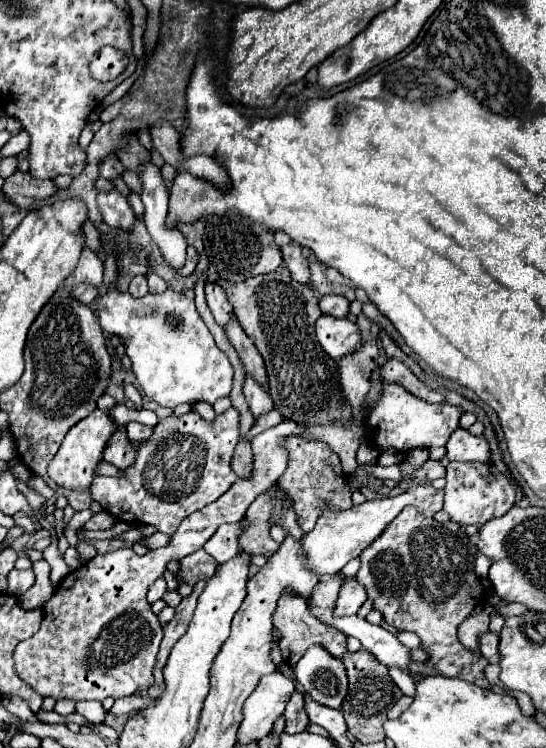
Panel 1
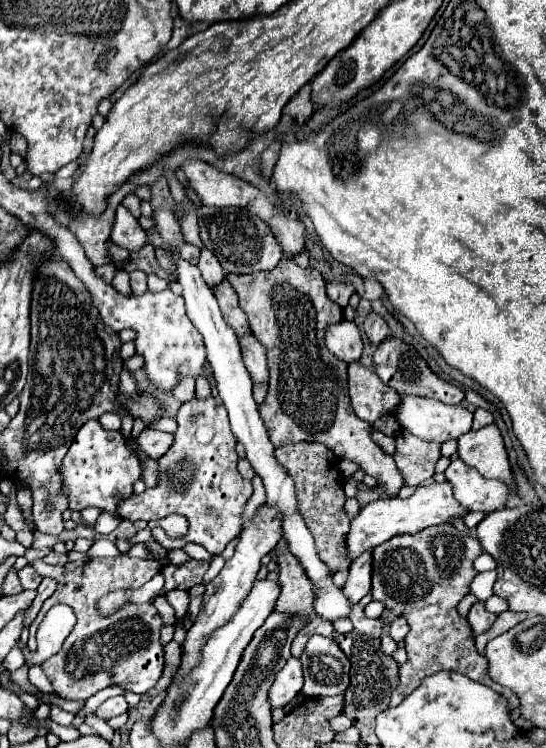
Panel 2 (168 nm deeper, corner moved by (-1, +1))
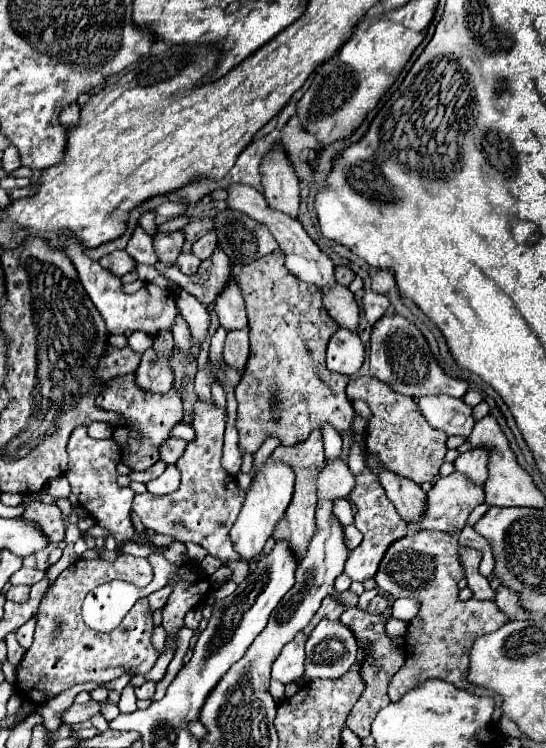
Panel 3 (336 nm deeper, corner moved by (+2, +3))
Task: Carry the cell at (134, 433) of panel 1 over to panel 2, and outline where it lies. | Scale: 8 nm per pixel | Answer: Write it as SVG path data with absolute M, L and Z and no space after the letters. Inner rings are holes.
M151 429L151 431L141 431L141 435L139 435L139 447L151 459L159 459L161 455L165 455L171 445L173 445L173 435L171 433Z

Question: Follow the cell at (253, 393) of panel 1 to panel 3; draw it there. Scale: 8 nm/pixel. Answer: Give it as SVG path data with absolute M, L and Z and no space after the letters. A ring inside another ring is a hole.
M234 279L228 283L220 299L216 301L216 315L220 325L226 331L236 331L242 327L248 327L248 315L244 309L244 299L240 295L240 289L236 287Z

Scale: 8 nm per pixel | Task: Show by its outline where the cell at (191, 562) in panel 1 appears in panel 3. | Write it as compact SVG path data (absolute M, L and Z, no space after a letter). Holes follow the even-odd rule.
M170 581L170 583L168 583L166 587L162 587L160 591L154 591L154 593L148 595L148 601L150 601L150 607L152 607L152 609L160 609L160 607L166 605L166 599L168 599L170 593L172 593L172 585L174 585L174 581Z

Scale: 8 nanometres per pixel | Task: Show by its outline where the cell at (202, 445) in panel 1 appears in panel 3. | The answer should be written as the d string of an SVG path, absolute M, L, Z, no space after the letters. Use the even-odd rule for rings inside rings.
M198 399L194 403L192 429L196 433L194 441L186 445L184 455L176 461L178 471L182 473L180 489L168 495L142 493L132 501L132 511L140 517L146 529L152 529L162 535L174 537L180 543L198 543L210 555L218 557L222 563L236 561L238 555L230 543L230 527L234 525L240 507L248 489L242 489L234 475L222 467L222 439L226 427L226 409L216 403L206 403Z

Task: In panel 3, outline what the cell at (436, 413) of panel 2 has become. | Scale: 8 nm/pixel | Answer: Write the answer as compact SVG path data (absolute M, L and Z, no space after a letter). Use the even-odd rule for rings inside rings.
M430 395L430 397L420 397L418 407L424 419L434 429L444 431L446 435L468 437L472 433L474 427L472 407L466 405L462 399L446 395Z

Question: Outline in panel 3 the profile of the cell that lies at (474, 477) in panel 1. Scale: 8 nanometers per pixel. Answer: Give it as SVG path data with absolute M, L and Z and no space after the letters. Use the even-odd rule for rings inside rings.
M470 449L454 461L454 467L456 467L458 473L466 475L474 485L482 487L488 479L486 461L488 461L488 451L486 449Z

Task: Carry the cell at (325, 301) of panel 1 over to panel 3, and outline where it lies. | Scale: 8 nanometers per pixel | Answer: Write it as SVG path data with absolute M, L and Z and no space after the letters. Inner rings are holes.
M336 267L334 277L336 277L336 283L340 283L340 285L348 287L356 275L354 275L354 271L350 271L348 267Z

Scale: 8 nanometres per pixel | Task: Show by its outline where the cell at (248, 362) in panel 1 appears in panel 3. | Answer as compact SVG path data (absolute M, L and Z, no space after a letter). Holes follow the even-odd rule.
M216 249L210 259L202 261L196 275L184 275L178 267L160 269L162 275L176 281L184 291L194 295L204 307L214 309L216 299L230 281L230 261L224 251Z

